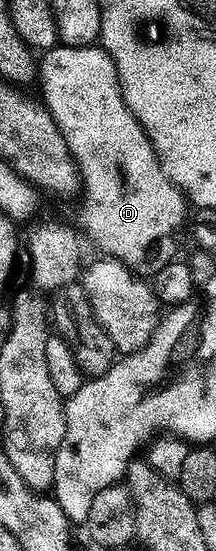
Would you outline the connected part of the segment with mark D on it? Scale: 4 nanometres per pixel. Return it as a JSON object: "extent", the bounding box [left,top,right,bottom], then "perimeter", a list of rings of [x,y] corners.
{"extent":[38,46,184,277],"perimeter":[[[57,46],[47,49],[41,56],[44,57],[38,60],[39,95],[42,103],[50,110],[58,130],[62,130],[62,138],[66,138],[66,146],[72,151],[76,167],[80,170],[82,195],[79,197],[79,231],[85,237],[88,235],[104,251],[101,253],[105,257],[124,264],[137,277],[155,276],[158,270],[162,270],[162,266],[169,264],[177,255],[176,240],[172,235],[179,230],[184,220],[184,193],[173,186],[170,178],[166,178],[146,130],[142,130],[138,118],[130,114],[122,98],[118,70],[103,47]]]}

